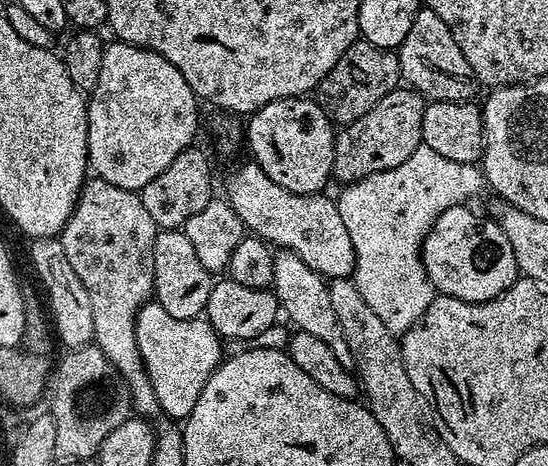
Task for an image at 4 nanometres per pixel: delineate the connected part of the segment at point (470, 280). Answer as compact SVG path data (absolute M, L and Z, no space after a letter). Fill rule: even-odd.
M460 206L445 210L429 230L422 253L427 277L438 295L476 304L502 296L521 273L517 258L513 258L513 246L509 246L509 238L505 238L501 228L486 215L478 216L469 209Z

